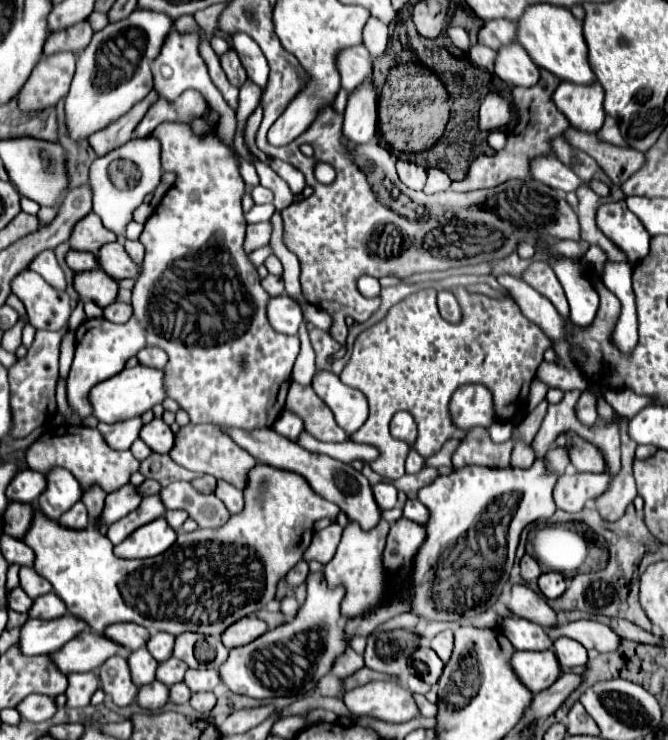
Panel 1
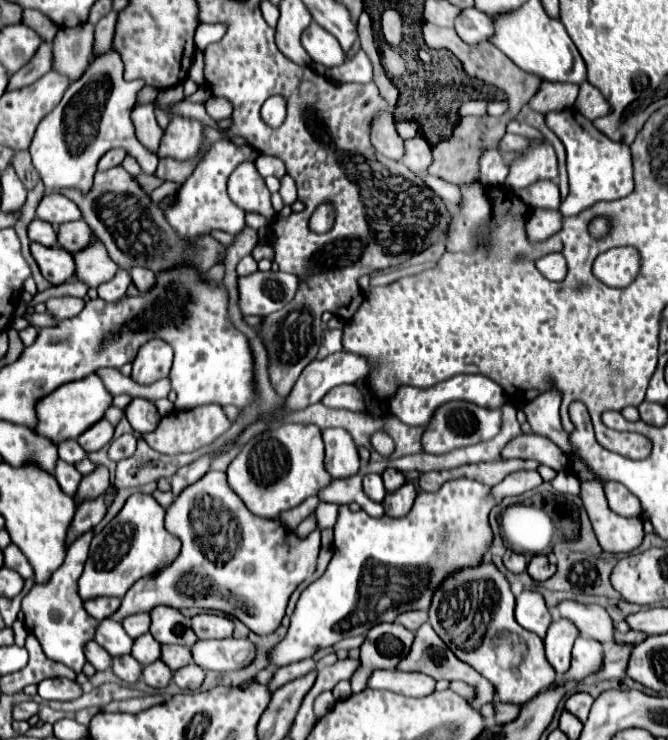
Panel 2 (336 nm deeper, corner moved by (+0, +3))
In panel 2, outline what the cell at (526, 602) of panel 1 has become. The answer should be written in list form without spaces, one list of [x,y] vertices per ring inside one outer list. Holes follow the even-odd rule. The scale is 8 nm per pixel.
[[[565,600],[557,606],[559,616],[575,622],[579,632],[585,638],[593,638],[601,644],[611,644],[615,636],[615,624],[605,608],[597,604],[581,604],[573,600]]]

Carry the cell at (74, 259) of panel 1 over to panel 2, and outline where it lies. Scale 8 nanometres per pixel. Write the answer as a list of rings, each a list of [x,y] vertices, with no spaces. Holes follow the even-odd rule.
[[[35,218],[29,226],[27,226],[27,236],[31,242],[39,242],[43,246],[57,246],[55,240],[55,230],[51,228],[51,224]]]

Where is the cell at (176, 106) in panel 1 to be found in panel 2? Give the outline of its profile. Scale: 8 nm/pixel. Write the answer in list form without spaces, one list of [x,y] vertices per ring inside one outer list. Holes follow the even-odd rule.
[[[197,50],[195,52],[195,58],[193,58],[193,64],[189,68],[189,76],[195,80],[195,84],[205,84],[205,76],[203,76],[203,52]]]

